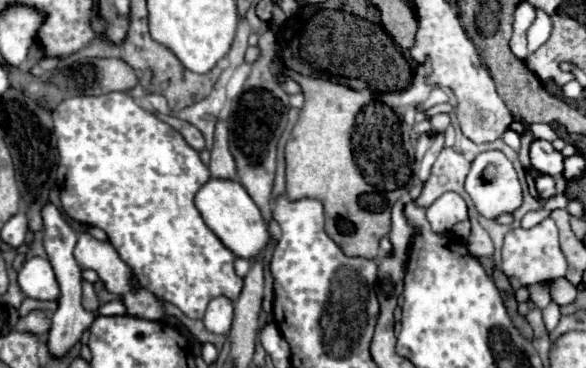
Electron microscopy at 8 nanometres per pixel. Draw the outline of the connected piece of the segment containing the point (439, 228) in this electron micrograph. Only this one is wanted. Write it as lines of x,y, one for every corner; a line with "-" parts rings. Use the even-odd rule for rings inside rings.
444,193
434,205
428,207
426,219
434,233
444,235
450,233
450,229
468,219
468,207
466,201
458,193

